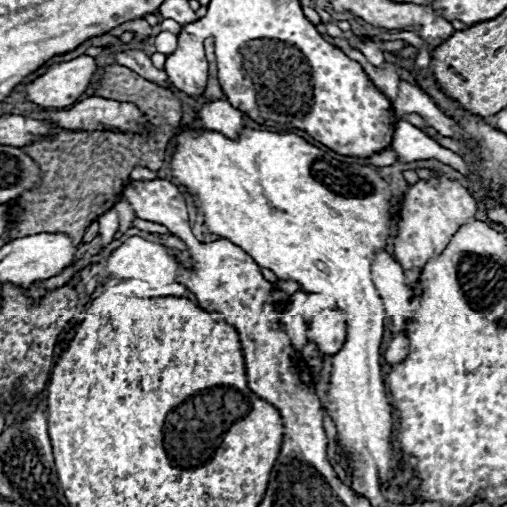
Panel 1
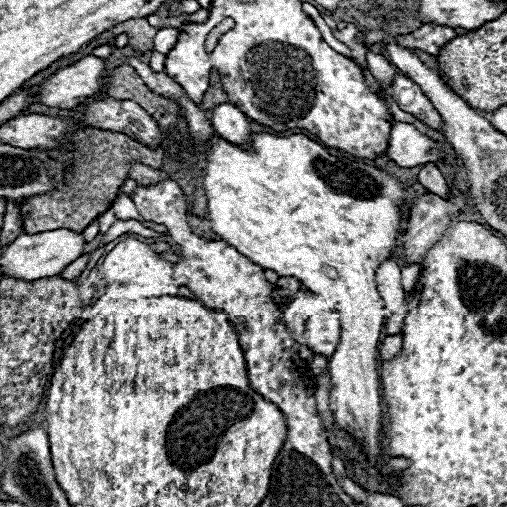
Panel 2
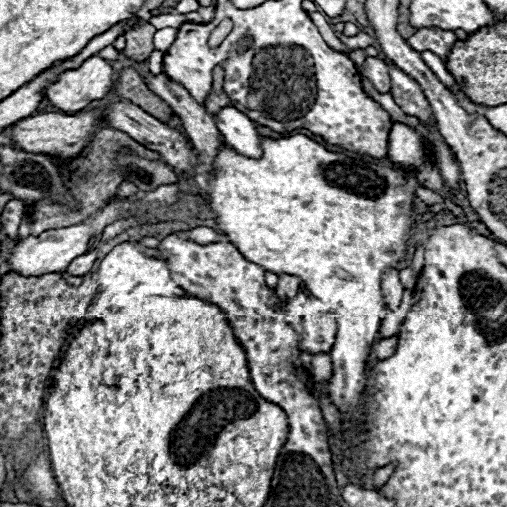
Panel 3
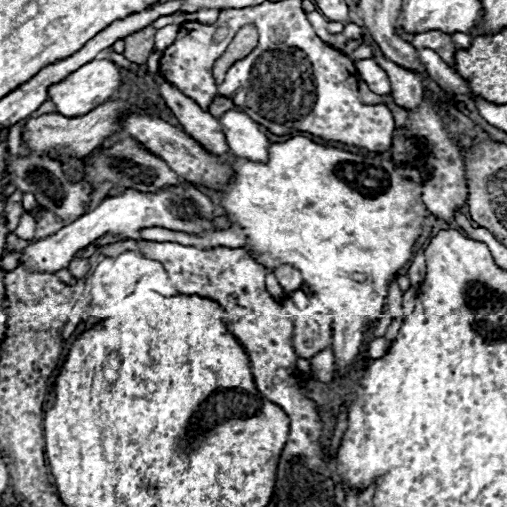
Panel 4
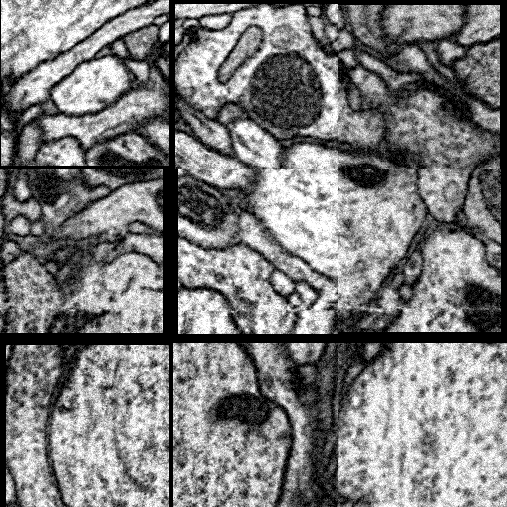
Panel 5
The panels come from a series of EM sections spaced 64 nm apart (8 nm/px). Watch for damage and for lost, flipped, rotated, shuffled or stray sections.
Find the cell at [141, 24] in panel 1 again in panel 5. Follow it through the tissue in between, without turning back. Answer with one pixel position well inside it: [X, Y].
[139, 44]

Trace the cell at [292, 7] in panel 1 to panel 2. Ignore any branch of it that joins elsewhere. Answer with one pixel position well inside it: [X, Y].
[275, 66]

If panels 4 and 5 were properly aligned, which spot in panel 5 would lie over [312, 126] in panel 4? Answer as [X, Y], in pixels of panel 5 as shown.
[317, 130]

